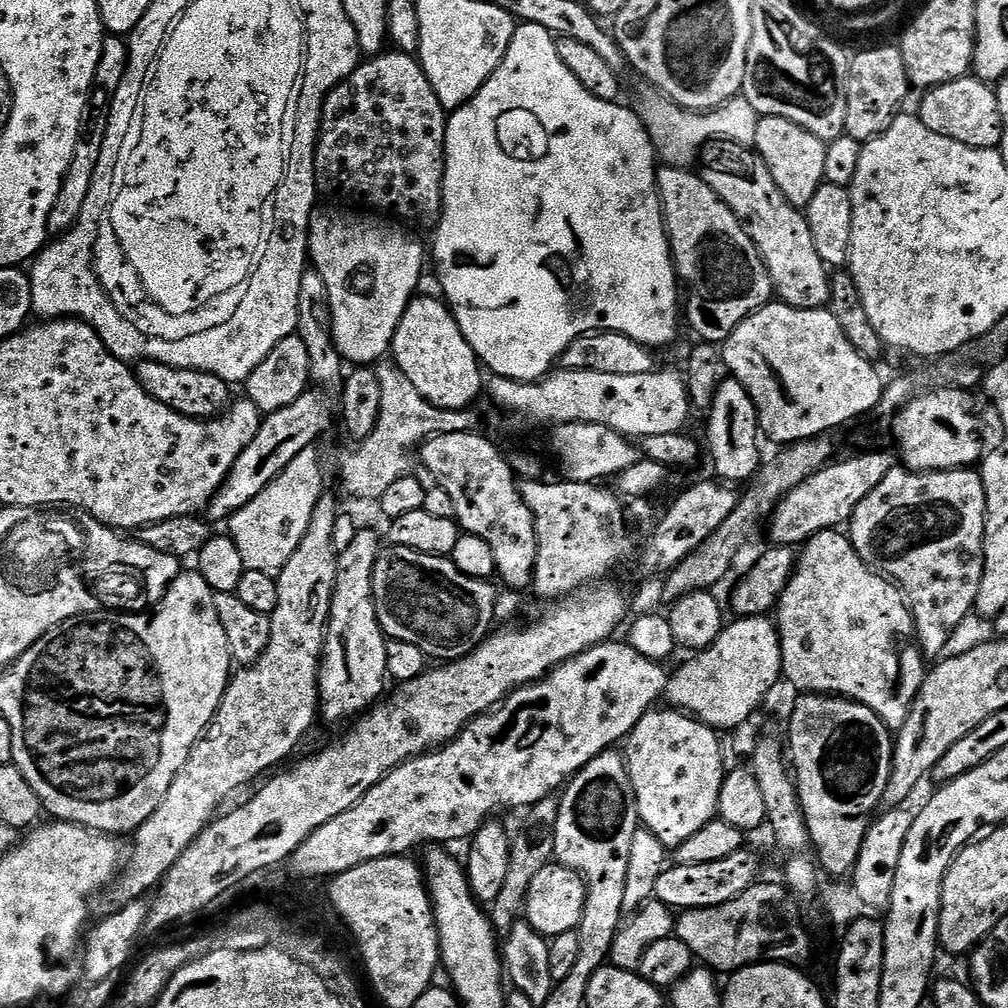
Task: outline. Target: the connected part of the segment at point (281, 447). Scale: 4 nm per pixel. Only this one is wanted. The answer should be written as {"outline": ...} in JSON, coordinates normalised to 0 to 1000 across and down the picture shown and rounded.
{"outline":[[[307,387],[300,390],[288,403],[265,410],[261,414],[252,438],[248,438],[248,442],[244,442],[244,446],[236,450],[236,458],[232,458],[222,481],[207,497],[204,505],[207,517],[225,517],[233,508],[240,506],[244,498],[252,498],[252,494],[256,494],[256,490],[260,490],[260,486],[264,486],[270,475],[280,466],[284,466],[284,462],[288,462],[288,458],[292,458],[296,450],[307,447],[313,441],[310,439],[320,431],[329,415],[324,396],[326,394],[320,388]]]}

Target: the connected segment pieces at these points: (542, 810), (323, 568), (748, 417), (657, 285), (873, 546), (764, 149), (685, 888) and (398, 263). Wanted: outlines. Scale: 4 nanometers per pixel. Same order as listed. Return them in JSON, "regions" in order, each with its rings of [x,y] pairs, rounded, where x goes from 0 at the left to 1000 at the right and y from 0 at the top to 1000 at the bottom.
{"regions":[[[[551,789],[543,790],[538,796],[528,799],[523,803],[524,822],[508,835],[508,846],[506,847],[506,864],[502,866],[502,876],[494,886],[492,894],[486,898],[486,912],[488,920],[493,926],[503,927],[505,923],[517,912],[520,904],[520,896],[524,893],[526,875],[530,875],[534,863],[538,859],[549,856],[550,853],[550,819],[554,815],[555,793]]],[[[328,490],[318,492],[315,502],[312,502],[308,522],[300,538],[296,538],[296,546],[288,550],[288,558],[284,558],[284,562],[274,572],[276,601],[268,612],[270,625],[264,645],[251,659],[239,662],[226,676],[226,684],[222,686],[220,696],[201,730],[190,741],[188,752],[185,752],[185,760],[181,760],[173,776],[169,776],[169,784],[165,784],[165,792],[161,792],[157,804],[153,804],[151,811],[135,822],[131,846],[128,849],[126,846],[106,886],[111,899],[122,899],[140,892],[144,888],[142,885],[150,886],[173,859],[173,855],[177,855],[183,844],[202,826],[208,814],[215,809],[214,801],[225,790],[244,781],[249,774],[257,775],[263,768],[269,767],[273,758],[280,757],[301,736],[310,717],[314,717],[317,701],[317,656],[321,649],[321,630],[325,628],[327,601],[333,584],[335,549],[329,531],[334,511],[332,494]]],[[[730,375],[715,377],[714,386],[710,388],[710,394],[700,416],[702,416],[702,444],[706,447],[706,460],[711,468],[709,471],[718,478],[744,477],[754,467],[756,461],[756,453],[754,454],[756,430],[752,424],[750,404],[741,384]]],[[[519,22],[513,23],[510,34],[506,38],[506,46],[502,50],[498,62],[490,69],[490,73],[486,73],[486,77],[474,89],[474,93],[470,93],[470,97],[463,99],[457,107],[451,108],[443,116],[444,128],[440,134],[440,204],[436,219],[431,226],[433,235],[429,238],[429,246],[427,242],[428,257],[429,254],[433,257],[431,269],[435,277],[438,278],[438,288],[440,289],[439,297],[447,306],[448,313],[451,313],[462,339],[466,339],[466,343],[476,357],[477,362],[488,373],[517,377],[523,381],[528,380],[529,377],[539,377],[545,369],[553,364],[560,345],[565,343],[565,339],[569,339],[569,335],[580,333],[583,329],[616,329],[625,335],[629,335],[629,339],[640,341],[641,344],[648,347],[654,347],[658,341],[663,341],[670,335],[675,321],[677,325],[677,286],[673,281],[671,262],[667,259],[667,246],[663,243],[663,230],[659,226],[659,209],[655,207],[655,192],[651,188],[651,173],[653,170],[651,145],[648,143],[638,119],[628,108],[626,111],[625,108],[618,107],[618,102],[606,103],[605,101],[597,101],[597,97],[589,97],[589,93],[585,93],[585,89],[581,89],[581,85],[577,85],[577,81],[573,81],[573,77],[569,77],[569,73],[565,73],[565,69],[562,69],[562,62],[558,62],[558,58],[554,58],[552,41],[553,37],[538,26]]],[[[888,462],[863,490],[859,490],[859,494],[855,494],[855,498],[851,498],[839,521],[851,554],[855,554],[857,561],[866,567],[880,571],[897,588],[905,605],[909,638],[918,652],[936,652],[952,618],[965,610],[976,568],[976,515],[979,509],[978,486],[971,467],[944,464],[940,468],[902,468],[896,462]]],[[[756,115],[750,121],[748,147],[760,161],[768,181],[772,181],[772,188],[776,188],[776,192],[789,206],[801,207],[804,196],[808,196],[808,192],[812,192],[813,186],[819,182],[820,142],[804,133],[804,129],[784,121],[784,117]]],[[[743,843],[724,847],[724,851],[715,851],[713,855],[696,855],[688,859],[668,856],[660,860],[657,871],[653,871],[650,892],[656,893],[662,901],[682,903],[685,901],[707,901],[716,899],[732,891],[746,878],[751,876],[754,857]]],[[[314,204],[310,207],[310,215],[306,217],[306,252],[308,255],[309,265],[313,267],[315,272],[319,272],[319,280],[323,280],[323,288],[327,296],[327,308],[329,309],[329,330],[331,331],[331,339],[335,343],[338,353],[349,363],[369,363],[374,359],[380,358],[386,352],[389,336],[395,327],[395,319],[399,319],[399,312],[403,308],[403,304],[414,293],[414,284],[416,274],[423,269],[421,262],[421,254],[423,258],[423,246],[416,242],[405,229],[396,221],[390,220],[385,216],[378,216],[373,212],[361,212],[365,214],[356,214],[356,209],[346,208],[341,204],[333,204],[337,206],[320,206]]]]}

